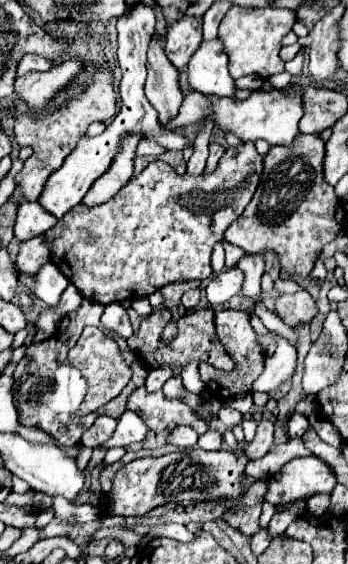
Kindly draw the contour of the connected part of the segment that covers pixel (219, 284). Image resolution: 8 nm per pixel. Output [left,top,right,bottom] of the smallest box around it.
[207,267,245,305]

